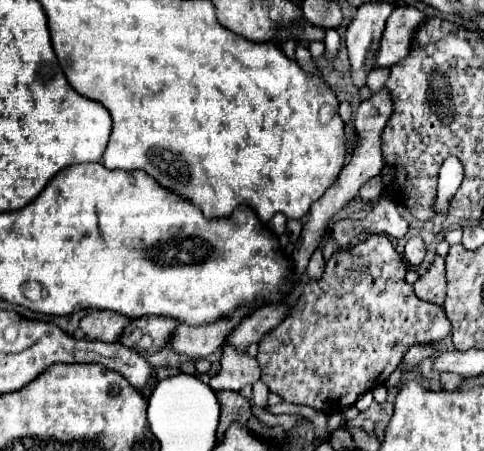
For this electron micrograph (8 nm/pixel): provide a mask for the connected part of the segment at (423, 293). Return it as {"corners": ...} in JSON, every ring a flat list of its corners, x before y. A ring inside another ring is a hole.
{"corners":[[436,256,430,268,416,280,414,292,422,300,430,300,434,304,444,302,444,292,446,292,446,270,444,270,444,258]]}

